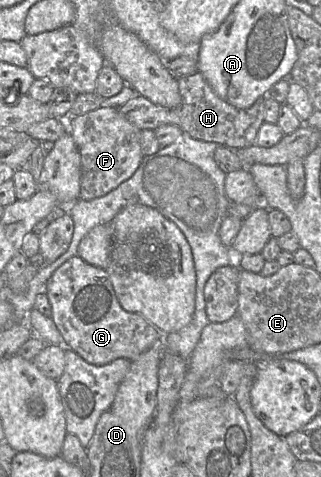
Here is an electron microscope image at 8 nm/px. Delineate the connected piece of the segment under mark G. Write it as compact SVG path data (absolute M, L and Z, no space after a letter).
M79 256L70 258L52 274L46 294L52 309L51 318L64 339L65 349L73 350L90 364L101 366L119 358L134 360L163 339L164 335L147 319L121 307L106 269L90 265Z

